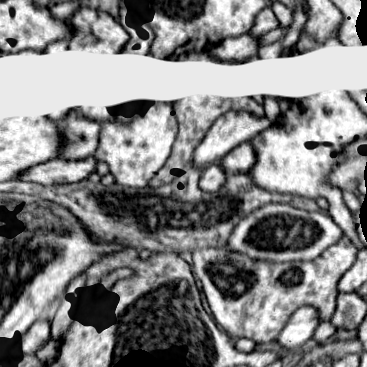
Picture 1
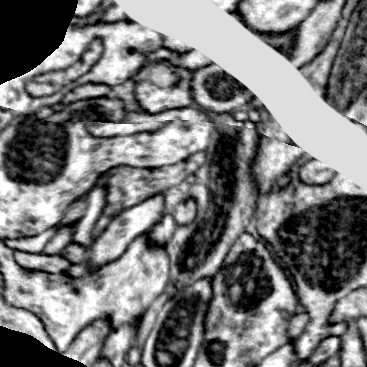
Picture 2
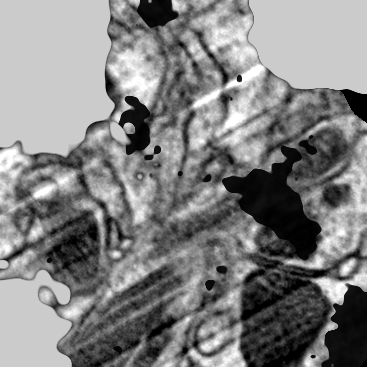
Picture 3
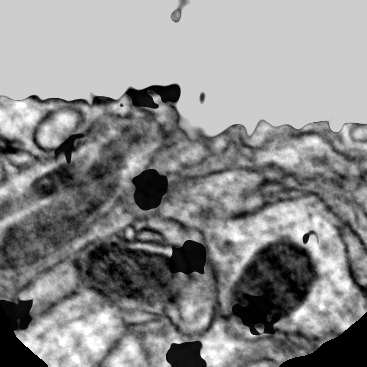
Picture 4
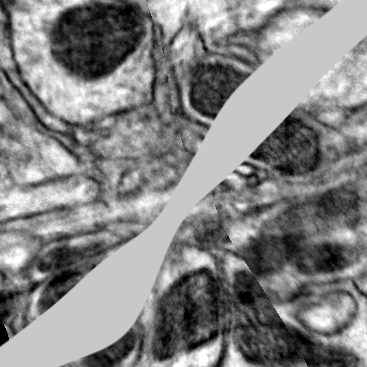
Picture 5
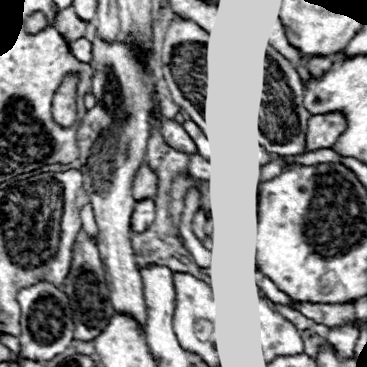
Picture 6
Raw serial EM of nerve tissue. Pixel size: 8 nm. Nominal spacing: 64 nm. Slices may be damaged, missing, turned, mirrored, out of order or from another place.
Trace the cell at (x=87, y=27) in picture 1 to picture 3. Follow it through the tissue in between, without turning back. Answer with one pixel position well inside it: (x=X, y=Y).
(x=69, y=182)

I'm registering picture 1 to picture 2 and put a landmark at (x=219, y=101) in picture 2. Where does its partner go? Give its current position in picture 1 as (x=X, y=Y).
(x=91, y=141)

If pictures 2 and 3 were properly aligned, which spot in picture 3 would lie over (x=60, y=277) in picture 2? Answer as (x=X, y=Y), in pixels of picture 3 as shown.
(x=220, y=62)

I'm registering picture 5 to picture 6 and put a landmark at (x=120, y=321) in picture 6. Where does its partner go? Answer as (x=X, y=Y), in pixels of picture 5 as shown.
(x=43, y=237)

